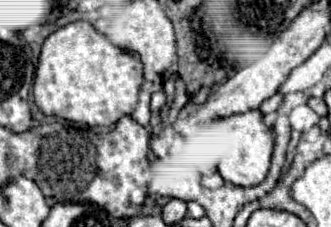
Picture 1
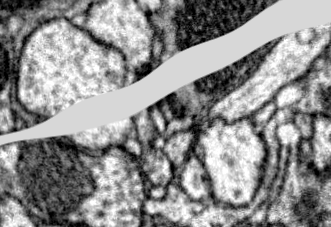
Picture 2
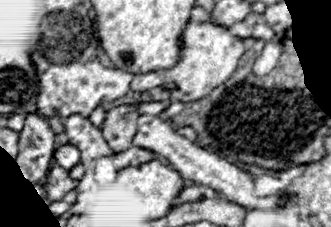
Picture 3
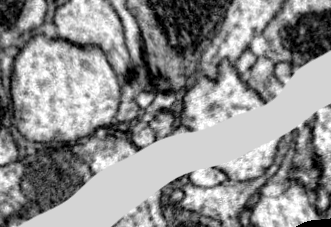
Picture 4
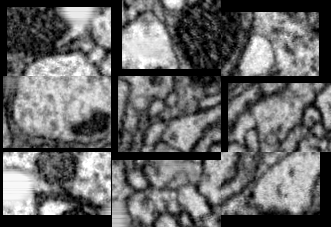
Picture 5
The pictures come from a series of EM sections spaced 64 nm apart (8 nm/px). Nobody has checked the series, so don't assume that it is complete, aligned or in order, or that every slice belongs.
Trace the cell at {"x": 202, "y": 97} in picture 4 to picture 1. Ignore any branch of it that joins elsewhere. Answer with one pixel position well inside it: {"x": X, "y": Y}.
{"x": 245, "y": 146}

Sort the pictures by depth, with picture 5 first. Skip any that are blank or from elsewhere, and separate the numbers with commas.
5, 3, 1, 2, 4

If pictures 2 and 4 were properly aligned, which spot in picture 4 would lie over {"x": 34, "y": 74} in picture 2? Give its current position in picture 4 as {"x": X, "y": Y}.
{"x": 28, "y": 108}

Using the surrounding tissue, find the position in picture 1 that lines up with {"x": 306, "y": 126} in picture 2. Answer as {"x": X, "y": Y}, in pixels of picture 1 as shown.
{"x": 320, "y": 112}

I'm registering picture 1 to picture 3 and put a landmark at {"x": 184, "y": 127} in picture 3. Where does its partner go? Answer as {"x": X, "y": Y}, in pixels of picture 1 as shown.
{"x": 201, "y": 90}

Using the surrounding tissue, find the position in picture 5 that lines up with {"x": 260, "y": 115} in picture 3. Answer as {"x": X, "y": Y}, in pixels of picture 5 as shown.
{"x": 217, "y": 21}

